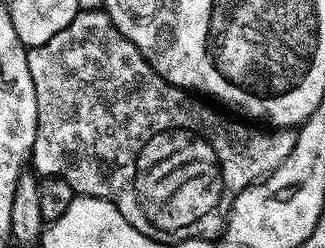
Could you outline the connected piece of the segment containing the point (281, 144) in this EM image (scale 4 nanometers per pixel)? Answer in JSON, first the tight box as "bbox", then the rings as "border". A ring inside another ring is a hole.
{"bbox":[27,33,295,208],"border":[[[60,33],[52,34],[52,38],[48,38],[48,42],[44,42],[44,46],[29,49],[27,58],[28,70],[31,72],[32,82],[37,85],[38,90],[38,133],[36,134],[35,144],[32,157],[32,168],[39,172],[42,178],[57,178],[68,182],[68,186],[72,186],[72,190],[78,196],[99,196],[102,200],[109,200],[119,208],[126,200],[126,194],[130,192],[138,192],[138,178],[140,178],[140,160],[142,160],[142,152],[144,148],[158,136],[164,134],[172,134],[179,132],[186,138],[197,138],[204,142],[207,149],[214,151],[214,156],[218,159],[218,168],[222,171],[222,188],[227,192],[230,198],[238,196],[250,184],[256,184],[264,176],[269,176],[270,171],[276,166],[280,166],[280,162],[284,162],[284,158],[288,158],[288,154],[294,145],[295,133],[289,127],[282,126],[277,130],[267,130],[262,126],[255,126],[253,123],[241,124],[238,120],[229,120],[226,116],[221,116],[218,112],[213,112],[206,104],[201,104],[187,89],[177,88],[175,84],[170,84],[164,76],[158,76],[148,67],[145,60],[138,53],[138,48],[128,38],[124,38],[124,34],[118,36],[61,36]]]}

